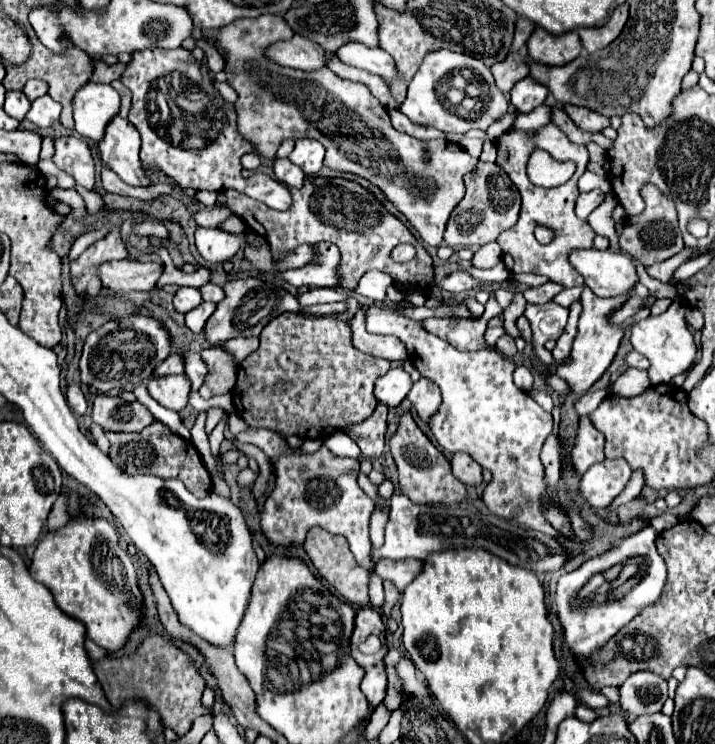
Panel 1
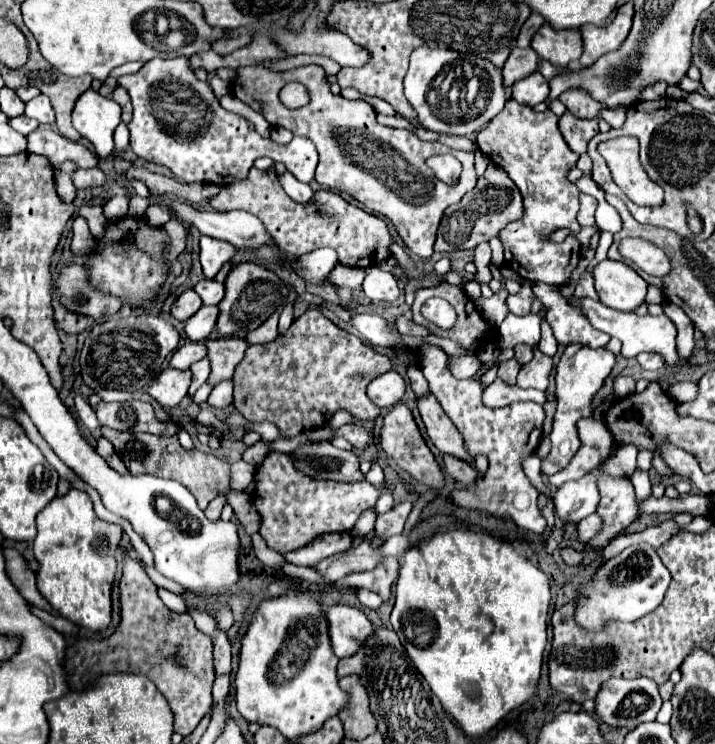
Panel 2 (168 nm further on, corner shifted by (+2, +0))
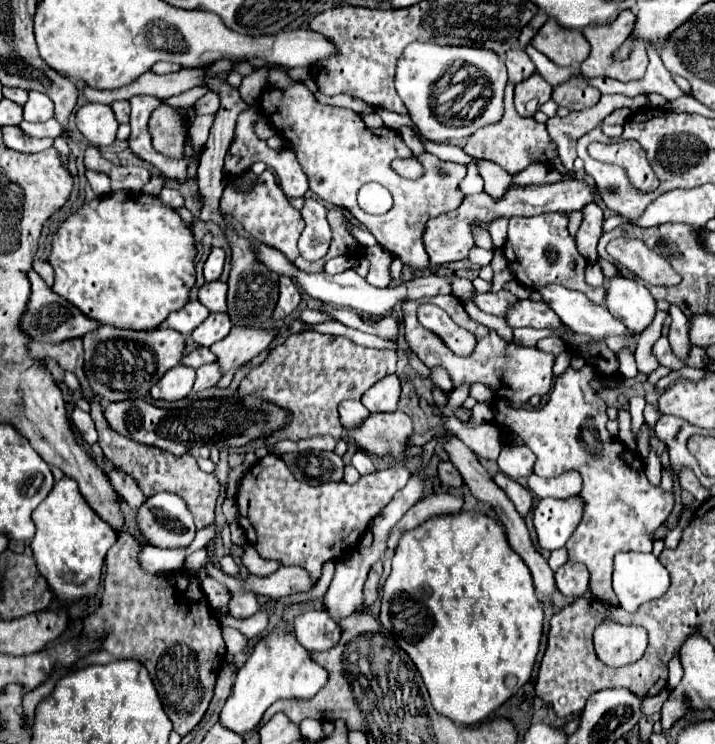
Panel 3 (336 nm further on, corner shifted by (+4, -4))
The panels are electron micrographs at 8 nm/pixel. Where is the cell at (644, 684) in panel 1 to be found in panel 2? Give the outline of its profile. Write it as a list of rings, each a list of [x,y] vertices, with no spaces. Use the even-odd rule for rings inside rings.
[[[612,678],[606,680],[606,684],[598,690],[596,694],[596,718],[610,726],[610,728],[636,728],[636,724],[642,722],[652,722],[656,720],[656,714],[662,706],[662,698],[658,694],[658,686],[652,684],[648,678],[634,678],[634,680],[624,680],[624,678]]]

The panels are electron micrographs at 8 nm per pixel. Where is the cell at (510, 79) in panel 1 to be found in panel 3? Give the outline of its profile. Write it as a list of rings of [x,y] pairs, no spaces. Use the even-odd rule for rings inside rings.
[[[512,48],[510,52],[506,52],[506,68],[510,84],[518,84],[536,72],[536,66],[528,58],[528,54],[520,48]]]

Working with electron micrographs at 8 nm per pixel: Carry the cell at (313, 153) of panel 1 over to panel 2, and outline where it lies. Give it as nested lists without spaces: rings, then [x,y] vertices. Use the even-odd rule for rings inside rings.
[[[156,58],[150,60],[140,72],[120,76],[118,80],[120,86],[128,90],[134,106],[134,118],[128,124],[130,148],[136,156],[170,168],[182,182],[188,182],[188,168],[194,182],[224,186],[232,180],[244,180],[248,168],[262,156],[282,162],[290,174],[306,184],[314,178],[318,152],[308,138],[292,138],[286,146],[264,140],[254,130],[252,122],[238,114],[226,112],[218,104],[208,82],[200,82],[192,72],[188,72],[188,58]]]

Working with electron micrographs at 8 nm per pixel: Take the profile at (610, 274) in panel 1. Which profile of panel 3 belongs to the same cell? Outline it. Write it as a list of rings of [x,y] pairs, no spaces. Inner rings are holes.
[[[618,274],[606,278],[604,288],[606,288],[604,306],[632,332],[642,332],[652,322],[656,314],[656,300],[642,282]]]

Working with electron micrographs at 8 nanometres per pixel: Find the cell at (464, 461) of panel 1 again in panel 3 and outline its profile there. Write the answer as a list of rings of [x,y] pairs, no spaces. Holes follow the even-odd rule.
[[[448,460],[438,464],[438,476],[440,476],[440,480],[442,480],[446,486],[454,486],[454,488],[458,488],[458,486],[464,484],[460,472],[458,472],[458,470],[454,468],[454,464],[448,462]]]

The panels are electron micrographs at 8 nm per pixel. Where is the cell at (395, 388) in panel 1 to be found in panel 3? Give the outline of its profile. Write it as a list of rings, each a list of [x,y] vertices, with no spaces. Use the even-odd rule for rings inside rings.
[[[392,374],[392,376],[378,380],[378,384],[374,384],[374,388],[370,388],[362,396],[362,404],[372,414],[394,412],[398,406],[398,398],[400,398],[400,380],[396,374]]]

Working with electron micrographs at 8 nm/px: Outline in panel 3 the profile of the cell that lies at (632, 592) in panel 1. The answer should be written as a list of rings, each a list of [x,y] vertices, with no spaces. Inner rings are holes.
[[[620,552],[614,558],[612,586],[618,606],[636,612],[644,602],[662,596],[670,586],[670,578],[654,554]]]

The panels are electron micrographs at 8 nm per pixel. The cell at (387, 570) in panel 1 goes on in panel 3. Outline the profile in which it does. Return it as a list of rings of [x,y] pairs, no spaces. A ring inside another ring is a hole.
[[[376,562],[368,574],[368,580],[364,584],[364,606],[362,608],[368,608],[372,604],[378,604],[380,602],[380,578],[382,578],[382,572],[384,572],[384,566],[382,562]]]

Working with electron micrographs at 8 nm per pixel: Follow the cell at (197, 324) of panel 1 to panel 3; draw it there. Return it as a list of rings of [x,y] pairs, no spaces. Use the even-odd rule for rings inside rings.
[[[210,314],[194,332],[192,332],[192,340],[198,346],[212,346],[218,340],[226,338],[228,332],[232,330],[232,322],[228,318],[228,314]]]

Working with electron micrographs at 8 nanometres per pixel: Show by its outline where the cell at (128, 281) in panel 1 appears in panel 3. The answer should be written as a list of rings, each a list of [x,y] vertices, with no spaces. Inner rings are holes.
[[[30,272],[30,282],[32,282],[32,296],[28,302],[28,310],[22,318],[22,330],[26,334],[32,336],[32,340],[42,340],[42,342],[62,342],[68,338],[76,338],[76,336],[84,336],[88,332],[94,332],[94,328],[98,328],[100,324],[96,320],[90,320],[90,316],[82,316],[82,312],[78,312],[78,308],[74,308],[74,304],[70,304],[68,300],[62,300],[62,296],[58,296],[44,280],[38,272]]]

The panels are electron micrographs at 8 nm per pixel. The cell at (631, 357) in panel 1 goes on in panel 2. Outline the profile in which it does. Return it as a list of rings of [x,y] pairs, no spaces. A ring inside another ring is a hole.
[[[644,352],[638,356],[638,364],[646,370],[660,370],[664,366],[664,358],[660,358],[656,352]]]

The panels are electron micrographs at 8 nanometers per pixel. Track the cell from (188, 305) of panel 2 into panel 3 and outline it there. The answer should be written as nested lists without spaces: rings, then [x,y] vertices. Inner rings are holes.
[[[188,300],[178,312],[172,312],[166,318],[166,324],[174,330],[178,330],[180,334],[188,336],[198,324],[202,324],[208,318],[208,308],[204,308],[198,300]]]

